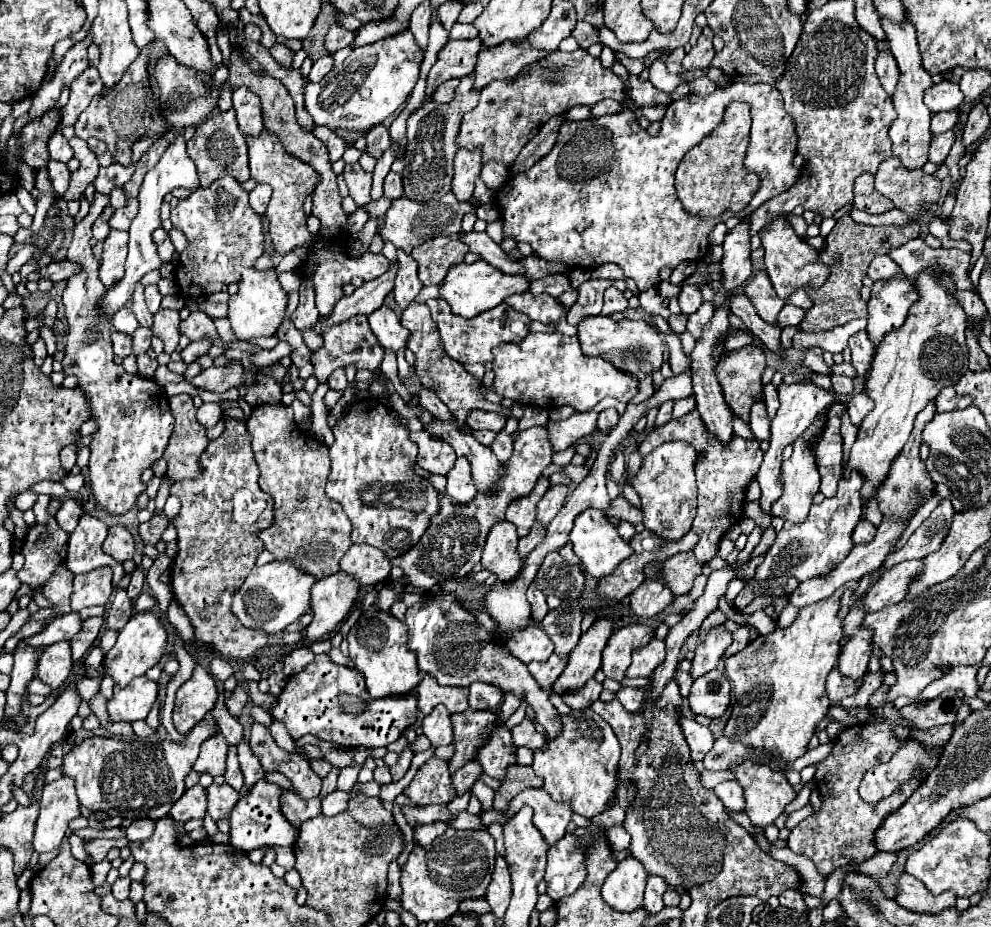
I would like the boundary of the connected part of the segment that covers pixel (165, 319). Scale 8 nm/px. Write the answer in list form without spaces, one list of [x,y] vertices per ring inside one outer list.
[[[161,308],[157,312],[157,316],[153,318],[151,332],[153,332],[153,336],[163,340],[167,354],[171,354],[179,344],[179,332],[177,332],[179,322],[181,320],[179,320],[179,312],[177,310],[163,310]]]

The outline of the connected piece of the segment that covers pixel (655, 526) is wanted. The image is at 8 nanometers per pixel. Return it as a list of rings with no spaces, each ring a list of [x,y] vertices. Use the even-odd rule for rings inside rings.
[[[667,442],[645,456],[639,474],[627,480],[627,484],[633,486],[641,498],[645,528],[663,540],[679,540],[691,530],[697,508],[697,486],[693,472],[695,462],[697,452],[689,442]]]

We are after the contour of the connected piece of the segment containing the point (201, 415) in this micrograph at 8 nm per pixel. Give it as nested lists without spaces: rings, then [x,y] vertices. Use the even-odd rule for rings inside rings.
[[[203,404],[199,410],[197,410],[197,420],[201,426],[205,428],[211,428],[219,422],[219,418],[223,416],[223,410],[219,404]]]

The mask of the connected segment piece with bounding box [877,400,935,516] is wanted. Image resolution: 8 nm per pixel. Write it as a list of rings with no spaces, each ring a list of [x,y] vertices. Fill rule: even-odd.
[[[931,400],[925,406],[925,410],[917,414],[913,436],[909,438],[909,444],[905,444],[901,456],[897,456],[897,464],[893,464],[893,472],[889,472],[889,480],[885,480],[885,484],[881,486],[881,492],[877,492],[877,500],[879,500],[883,516],[907,516],[909,512],[913,512],[917,506],[921,506],[925,500],[931,498],[935,484],[929,478],[929,474],[925,472],[925,464],[919,458],[919,446],[921,446],[921,432],[933,420],[933,416],[935,416],[935,402]],[[915,488],[921,490],[919,496],[915,496]]]

